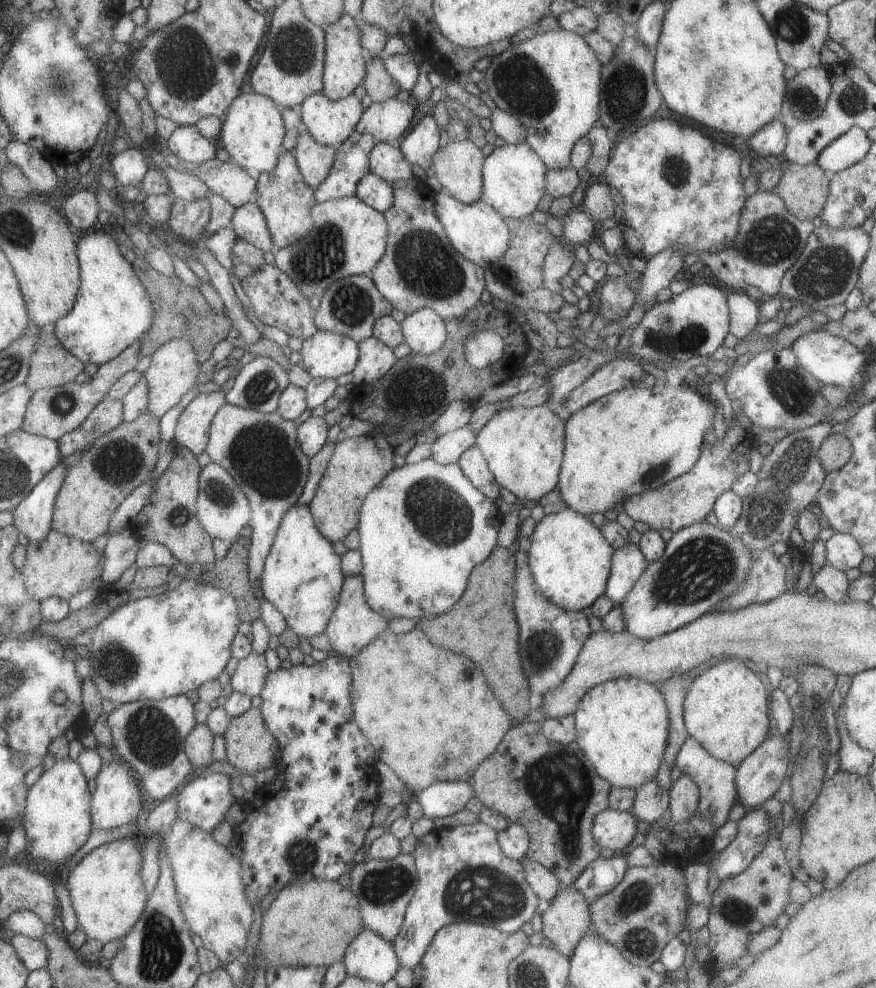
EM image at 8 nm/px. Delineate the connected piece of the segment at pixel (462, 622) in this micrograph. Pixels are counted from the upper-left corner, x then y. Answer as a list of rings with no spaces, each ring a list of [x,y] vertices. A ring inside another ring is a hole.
[[[496,544],[492,553],[471,569],[461,598],[441,616],[419,619],[414,628],[422,630],[435,646],[469,656],[469,660],[477,662],[477,666],[481,666],[483,676],[491,684],[492,693],[497,697],[501,706],[514,722],[520,723],[521,719],[531,712],[529,710],[530,688],[519,664],[519,656],[517,656],[513,579],[514,554],[511,554],[509,549]],[[469,634],[473,636],[473,640],[467,638]],[[467,648],[469,648],[469,654],[467,654]]]

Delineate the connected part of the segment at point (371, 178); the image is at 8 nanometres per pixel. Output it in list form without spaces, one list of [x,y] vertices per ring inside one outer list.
[[[371,172],[357,182],[356,194],[367,206],[384,213],[393,202],[391,184]]]

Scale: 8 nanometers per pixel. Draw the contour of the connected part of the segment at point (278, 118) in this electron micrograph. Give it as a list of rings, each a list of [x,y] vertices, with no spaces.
[[[242,93],[229,107],[228,114],[223,119],[224,125],[218,143],[229,152],[232,160],[238,162],[245,170],[253,174],[273,172],[277,168],[280,154],[284,151],[285,125],[288,120],[282,113],[282,108],[271,98],[259,93]]]

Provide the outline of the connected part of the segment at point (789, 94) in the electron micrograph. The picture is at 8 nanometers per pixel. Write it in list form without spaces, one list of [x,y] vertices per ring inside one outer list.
[[[819,65],[801,69],[786,82],[785,102],[791,114],[800,121],[821,116],[830,93],[827,67]]]

